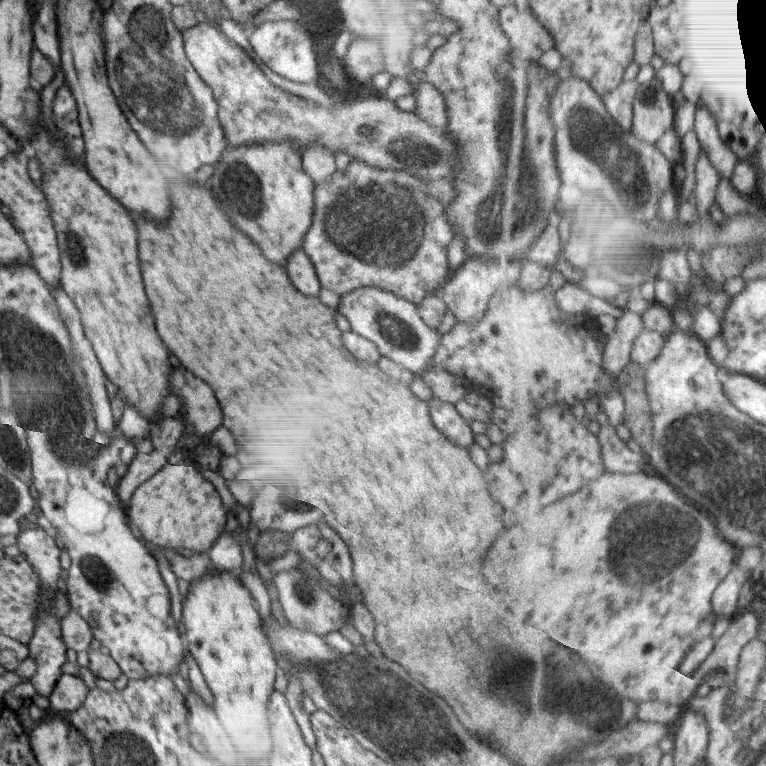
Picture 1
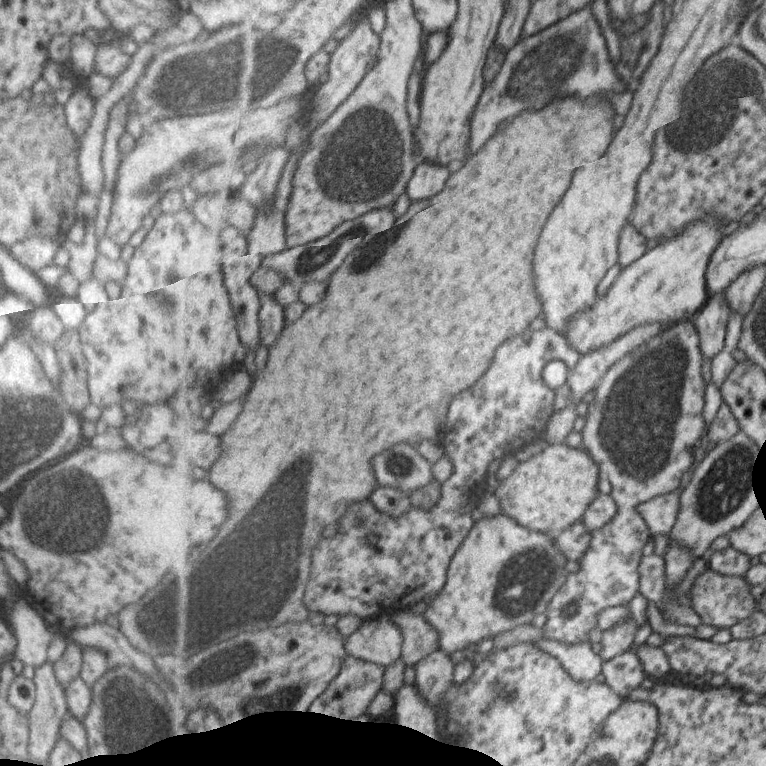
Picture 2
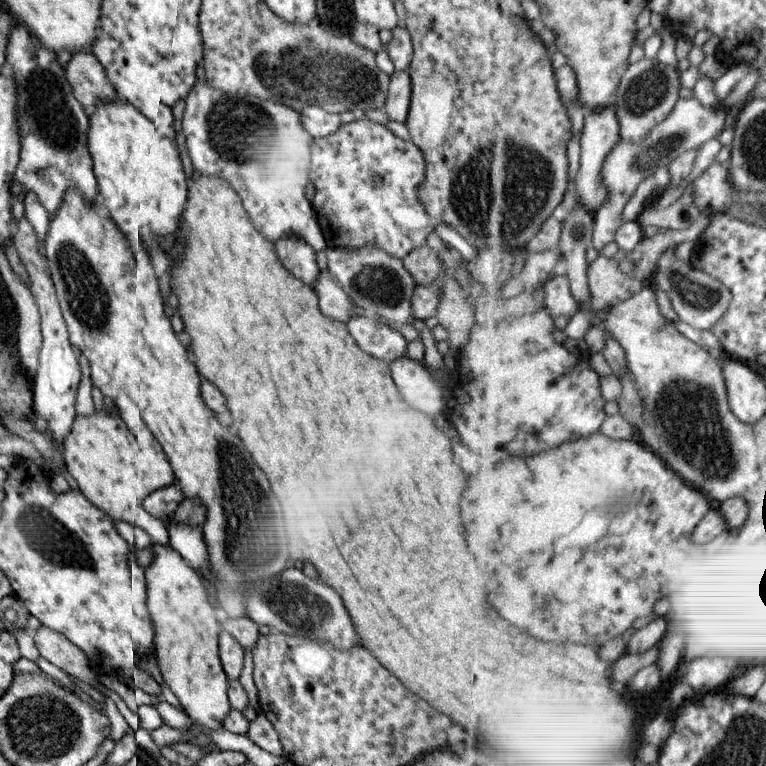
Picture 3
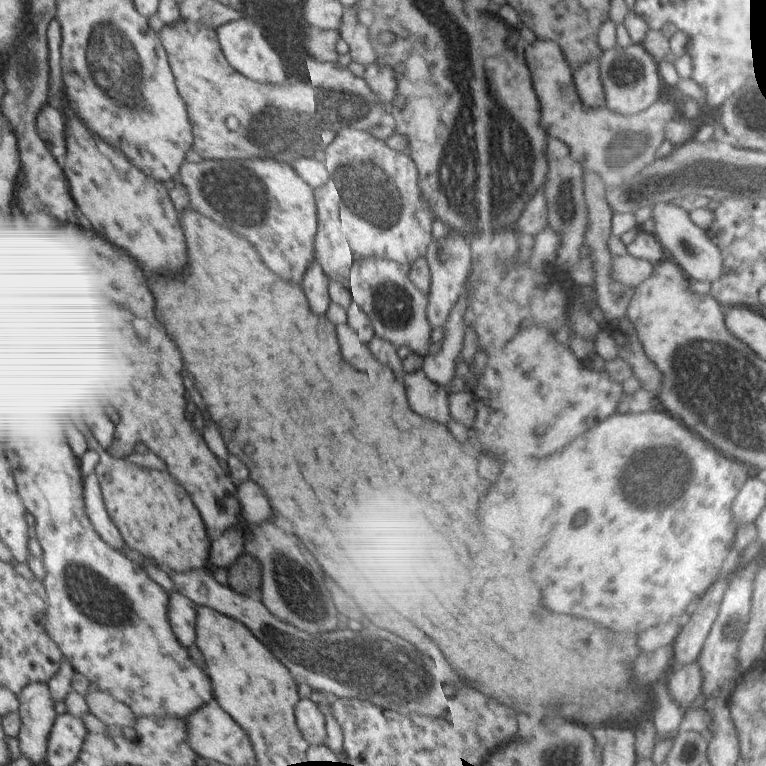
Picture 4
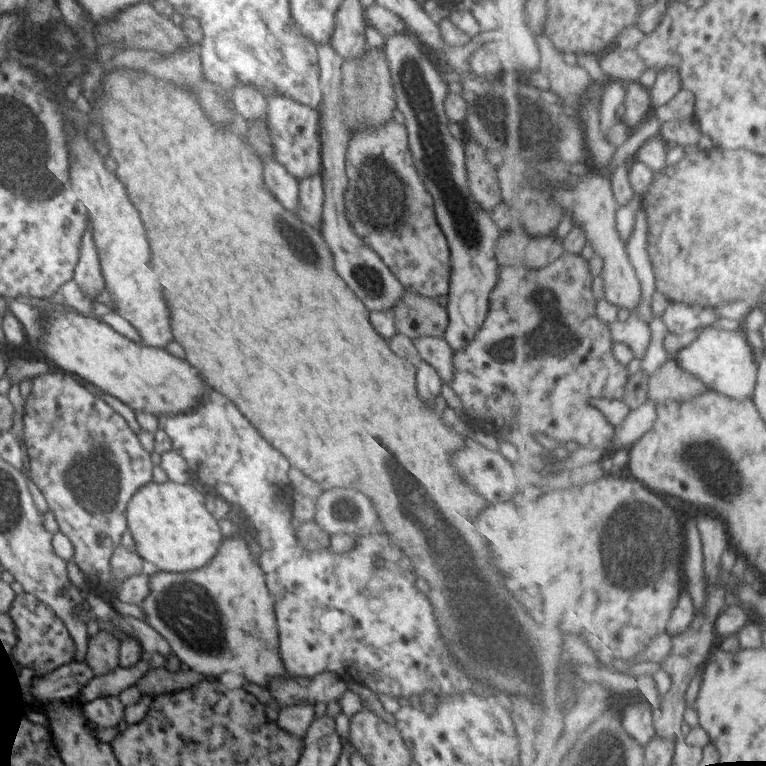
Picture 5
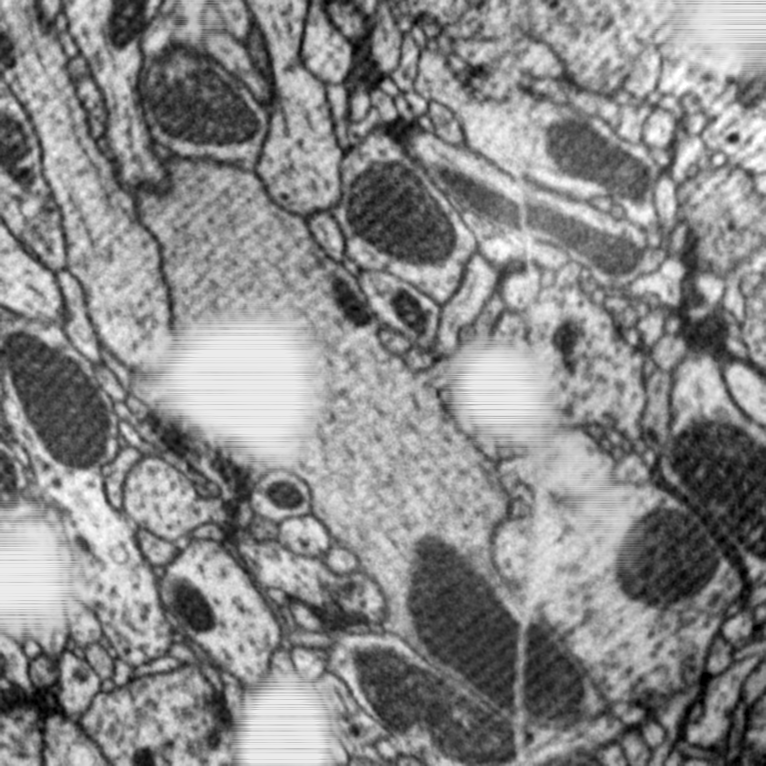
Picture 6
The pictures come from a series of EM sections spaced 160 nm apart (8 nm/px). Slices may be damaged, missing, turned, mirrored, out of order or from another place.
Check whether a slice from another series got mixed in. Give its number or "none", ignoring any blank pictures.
none

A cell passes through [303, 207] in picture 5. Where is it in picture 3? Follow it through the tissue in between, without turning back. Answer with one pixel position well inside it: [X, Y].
[299, 259]

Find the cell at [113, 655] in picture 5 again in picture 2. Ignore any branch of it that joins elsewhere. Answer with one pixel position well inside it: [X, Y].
[617, 640]

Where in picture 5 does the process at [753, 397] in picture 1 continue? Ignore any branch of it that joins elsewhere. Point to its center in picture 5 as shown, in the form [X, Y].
[723, 358]

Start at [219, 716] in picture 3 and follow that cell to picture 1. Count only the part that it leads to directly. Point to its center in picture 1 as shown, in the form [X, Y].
[222, 633]

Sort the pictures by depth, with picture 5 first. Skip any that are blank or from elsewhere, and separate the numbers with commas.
5, 2, 6, 1, 4, 3

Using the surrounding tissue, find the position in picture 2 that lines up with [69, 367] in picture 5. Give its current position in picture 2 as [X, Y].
[655, 324]

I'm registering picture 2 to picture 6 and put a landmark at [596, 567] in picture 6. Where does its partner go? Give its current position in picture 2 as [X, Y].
[122, 524]

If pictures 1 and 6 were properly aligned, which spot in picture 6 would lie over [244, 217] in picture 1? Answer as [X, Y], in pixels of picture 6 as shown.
[271, 204]

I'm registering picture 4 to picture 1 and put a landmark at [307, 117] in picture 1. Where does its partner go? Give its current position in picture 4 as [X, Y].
[288, 111]

